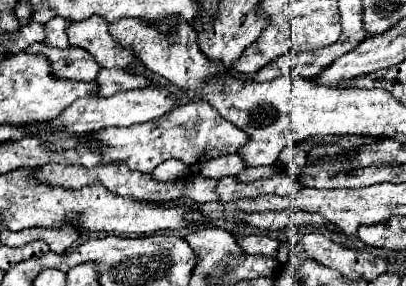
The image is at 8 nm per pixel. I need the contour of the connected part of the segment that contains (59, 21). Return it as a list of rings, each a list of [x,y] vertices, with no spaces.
[[[53,17],[51,21],[45,23],[45,45],[51,45],[51,47],[59,47],[59,49],[65,49],[69,47],[69,41],[67,41],[67,35],[65,35],[65,29],[71,21],[65,21],[63,17]]]

